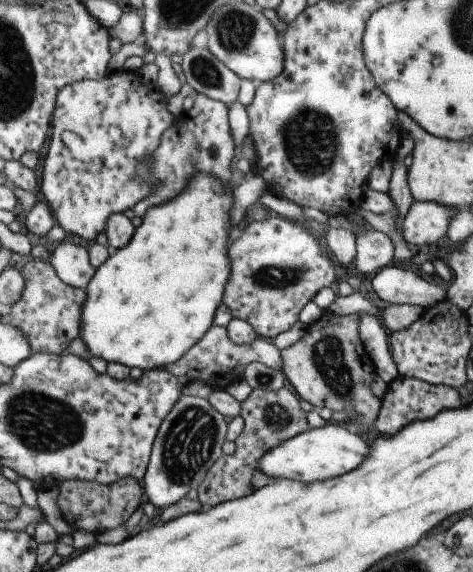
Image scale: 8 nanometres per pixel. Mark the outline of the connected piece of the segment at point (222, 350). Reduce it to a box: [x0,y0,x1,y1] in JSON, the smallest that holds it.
[164,325,282,390]

